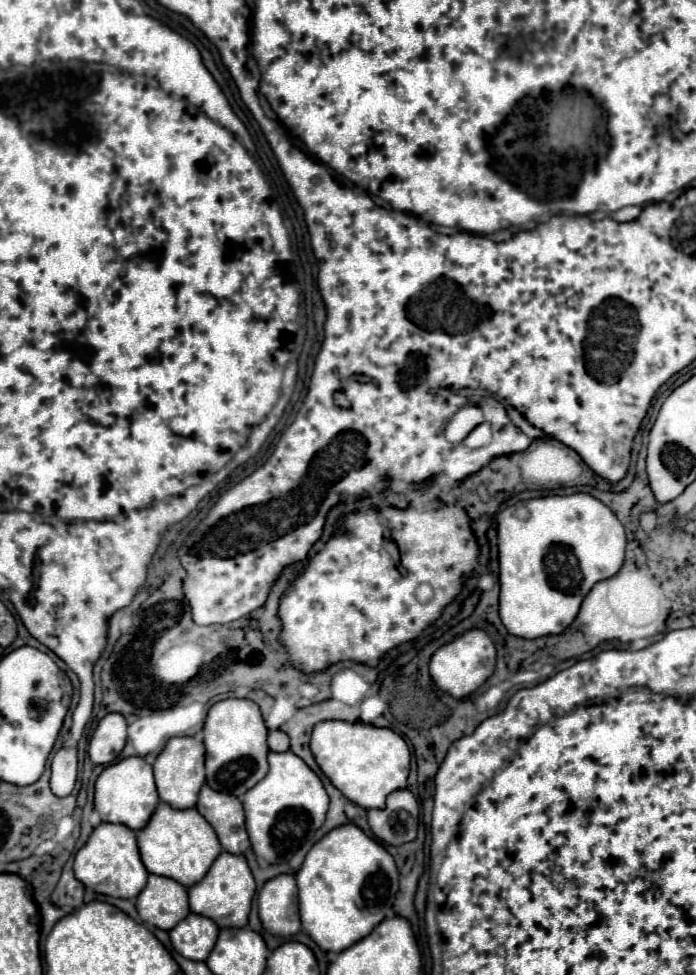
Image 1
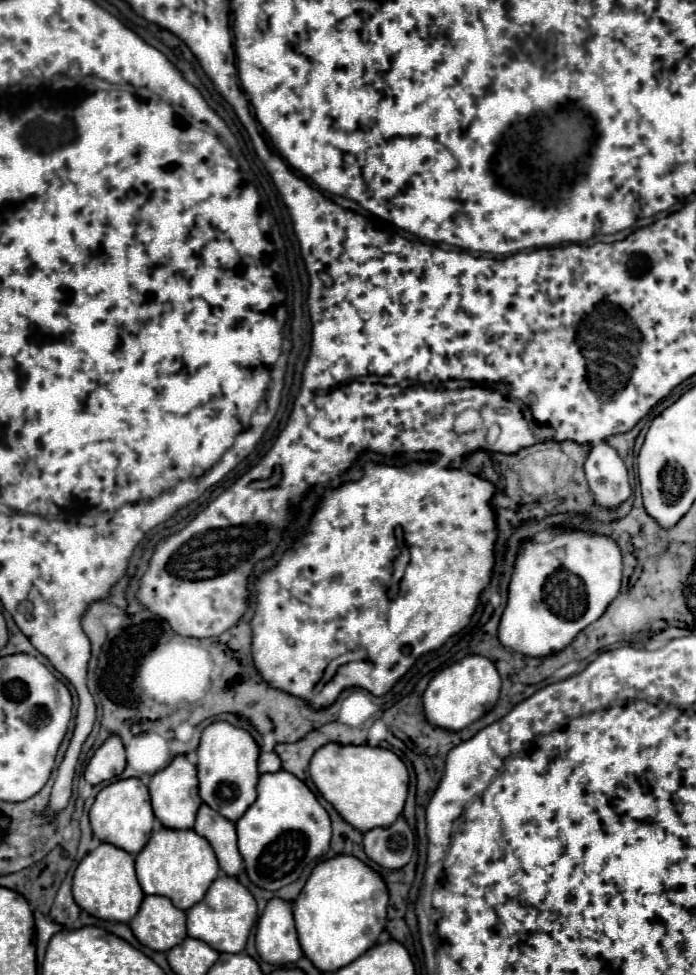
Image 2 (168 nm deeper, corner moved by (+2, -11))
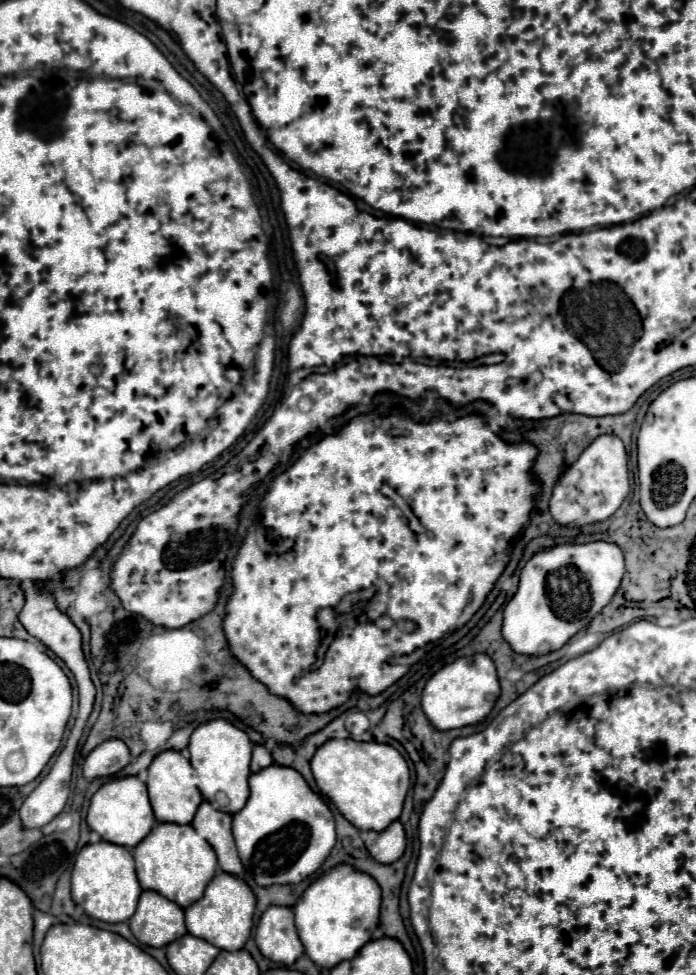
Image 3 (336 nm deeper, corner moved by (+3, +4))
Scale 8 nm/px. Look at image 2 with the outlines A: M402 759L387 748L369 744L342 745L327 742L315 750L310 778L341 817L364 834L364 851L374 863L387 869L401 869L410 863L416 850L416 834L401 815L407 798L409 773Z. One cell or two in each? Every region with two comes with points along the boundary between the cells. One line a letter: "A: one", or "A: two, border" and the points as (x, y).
A: two, border (401, 815), (387, 826), (375, 826), (364, 834)

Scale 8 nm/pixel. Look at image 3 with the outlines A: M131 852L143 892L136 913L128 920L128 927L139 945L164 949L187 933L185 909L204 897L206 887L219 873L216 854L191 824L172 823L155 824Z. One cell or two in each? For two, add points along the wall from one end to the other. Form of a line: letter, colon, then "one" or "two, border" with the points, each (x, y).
A: two, border (143, 891), (148, 889), (157, 891), (184, 909)

